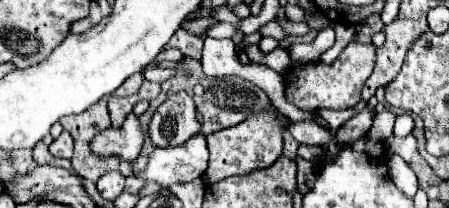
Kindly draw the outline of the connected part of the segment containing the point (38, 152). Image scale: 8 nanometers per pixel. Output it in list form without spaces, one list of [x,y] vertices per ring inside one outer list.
[[[41,142],[41,144],[37,144],[37,148],[33,148],[33,160],[35,160],[37,164],[61,166],[61,168],[65,168],[65,170],[69,170],[69,172],[73,172],[71,162],[69,162],[69,160],[63,160],[63,158],[55,158],[55,156],[51,156],[51,154],[49,154],[49,150],[47,150],[47,146],[45,146],[43,142]]]

